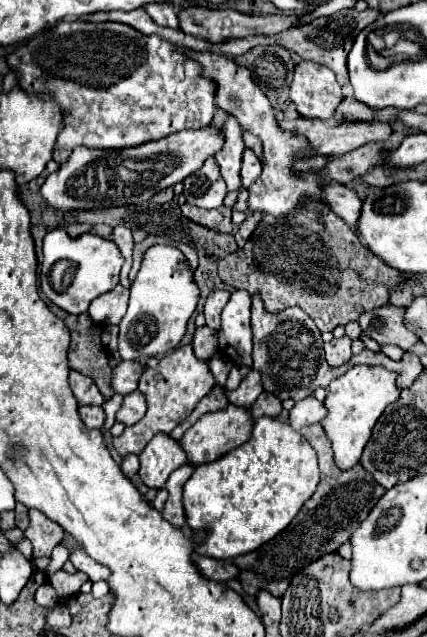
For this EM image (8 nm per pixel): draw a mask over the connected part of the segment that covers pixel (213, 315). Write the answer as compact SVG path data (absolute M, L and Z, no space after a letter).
M214 290L214 292L210 292L210 296L206 298L204 316L206 316L206 324L208 324L212 330L218 330L218 328L220 328L220 312L222 312L224 304L228 302L228 298L230 298L230 292L228 292L228 290Z

